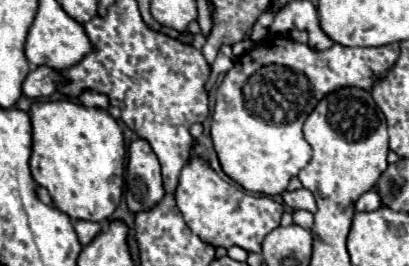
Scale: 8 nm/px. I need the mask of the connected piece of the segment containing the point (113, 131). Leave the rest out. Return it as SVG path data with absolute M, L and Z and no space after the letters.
M34 101L30 107L30 121L32 121L32 157L30 169L32 177L38 185L46 187L52 197L52 205L66 213L72 221L108 221L116 211L122 185L124 185L124 159L126 147L122 129L106 111L84 107L76 101Z

